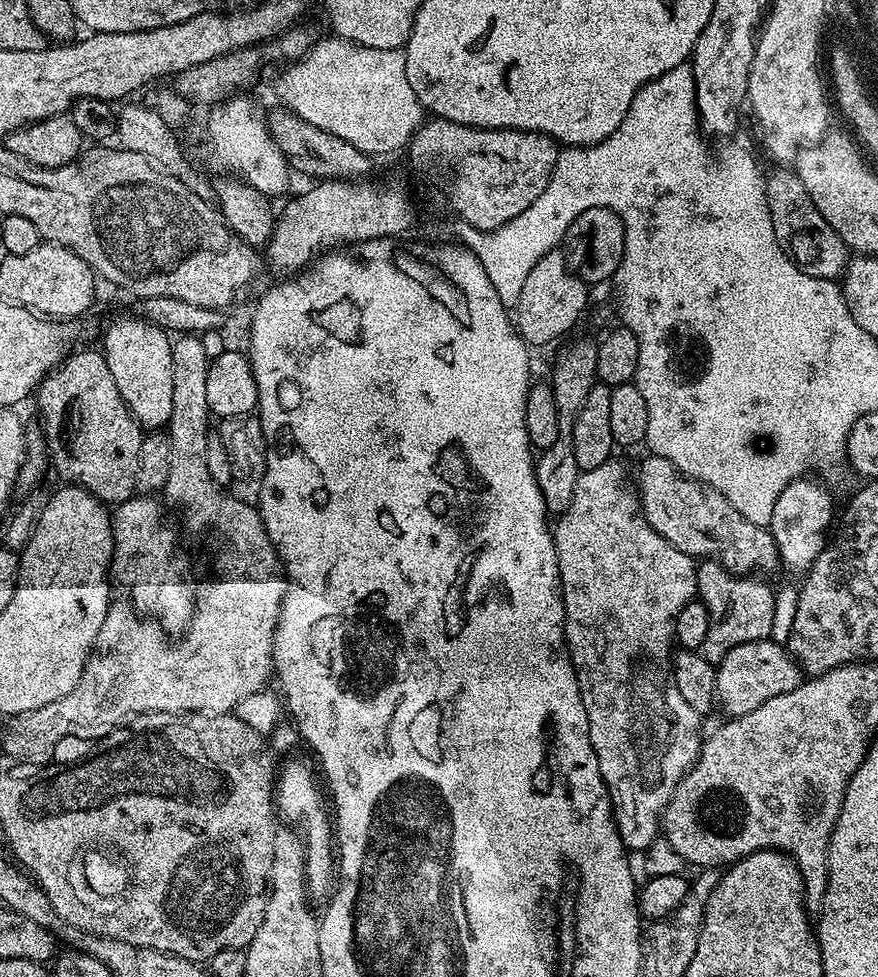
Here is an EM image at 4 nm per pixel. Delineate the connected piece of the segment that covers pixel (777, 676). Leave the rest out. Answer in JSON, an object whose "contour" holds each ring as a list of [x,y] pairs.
{"contour":[[[771,638],[755,640],[734,646],[734,650],[720,660],[716,668],[716,698],[719,707],[724,707],[727,715],[735,718],[758,710],[762,702],[794,690],[801,682],[802,669],[785,645],[776,644]]]}

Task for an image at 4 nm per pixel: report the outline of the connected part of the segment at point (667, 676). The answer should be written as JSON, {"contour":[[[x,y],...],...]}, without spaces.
{"contour":[[[619,458],[607,460],[602,466],[594,466],[594,470],[581,472],[578,482],[574,486],[574,494],[570,498],[570,506],[565,512],[559,513],[557,524],[554,524],[554,539],[556,542],[556,557],[560,571],[560,593],[564,599],[564,640],[568,643],[568,653],[578,678],[578,686],[582,694],[582,706],[586,706],[586,718],[590,726],[590,746],[594,746],[594,754],[598,758],[598,766],[605,784],[608,785],[612,811],[620,837],[625,849],[643,853],[658,839],[661,831],[662,813],[670,802],[672,791],[678,782],[688,773],[692,763],[700,756],[701,713],[694,710],[694,706],[686,703],[686,698],[678,691],[674,682],[674,637],[676,634],[676,619],[682,614],[682,606],[689,604],[697,595],[696,570],[697,561],[678,550],[670,541],[651,528],[641,512],[640,497],[634,491],[633,485],[628,485],[628,468]]]}

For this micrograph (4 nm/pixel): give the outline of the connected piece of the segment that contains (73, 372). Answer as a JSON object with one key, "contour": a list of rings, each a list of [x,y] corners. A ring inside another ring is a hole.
{"contour":[[[80,351],[65,355],[34,393],[44,419],[42,432],[58,471],[68,471],[79,487],[87,488],[99,500],[123,502],[134,492],[138,450],[145,433],[130,414],[122,394],[118,394],[103,351]]]}

